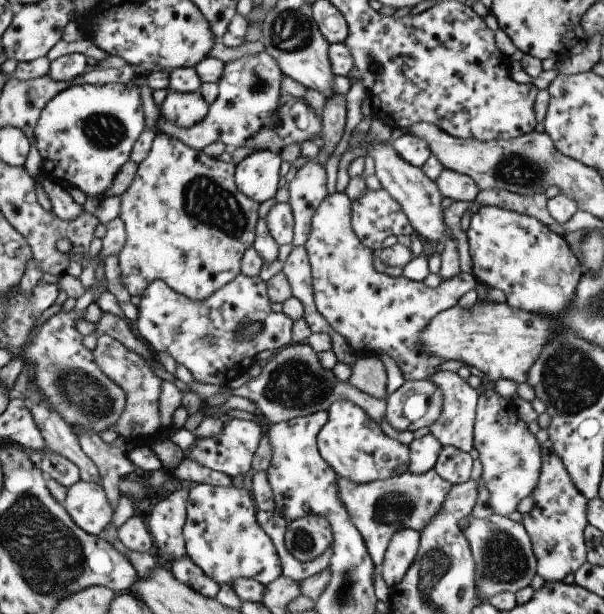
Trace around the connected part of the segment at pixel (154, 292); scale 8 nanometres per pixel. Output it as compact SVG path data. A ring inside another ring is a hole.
M242 273L238 274L230 283L224 285L212 293L204 301L192 301L185 295L170 289L162 280L150 283L138 305L138 317L136 329L141 339L146 341L154 351L166 351L174 357L177 363L182 363L192 373L195 381L210 383L210 385L228 386L228 383L240 375L244 375L254 369L254 363L258 353L264 351L279 351L291 343L293 321L284 312L272 312L270 298L267 292L267 282L259 277L248 277ZM248 323L262 323L262 331L256 333L252 339L240 339L238 331Z

